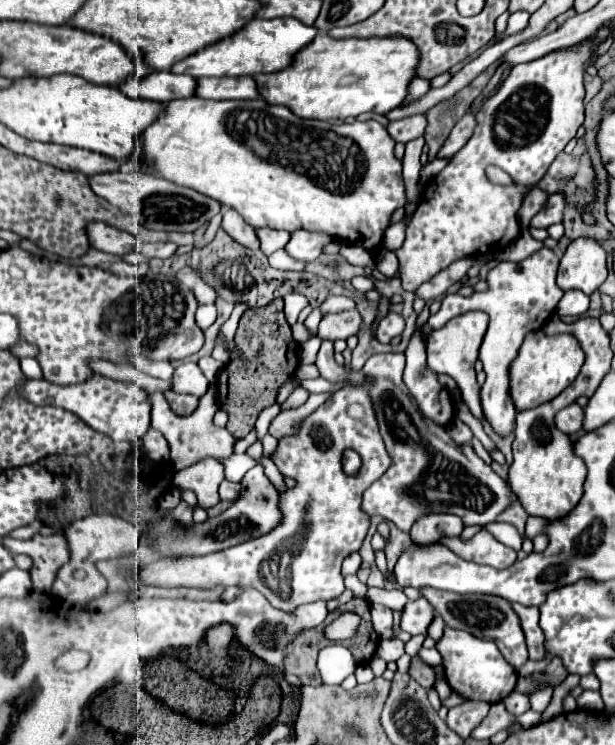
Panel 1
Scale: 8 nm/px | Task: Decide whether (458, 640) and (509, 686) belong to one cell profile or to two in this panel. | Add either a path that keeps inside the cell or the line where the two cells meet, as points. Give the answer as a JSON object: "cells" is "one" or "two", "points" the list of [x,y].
{"cells":"one","points":[[506,687]]}

